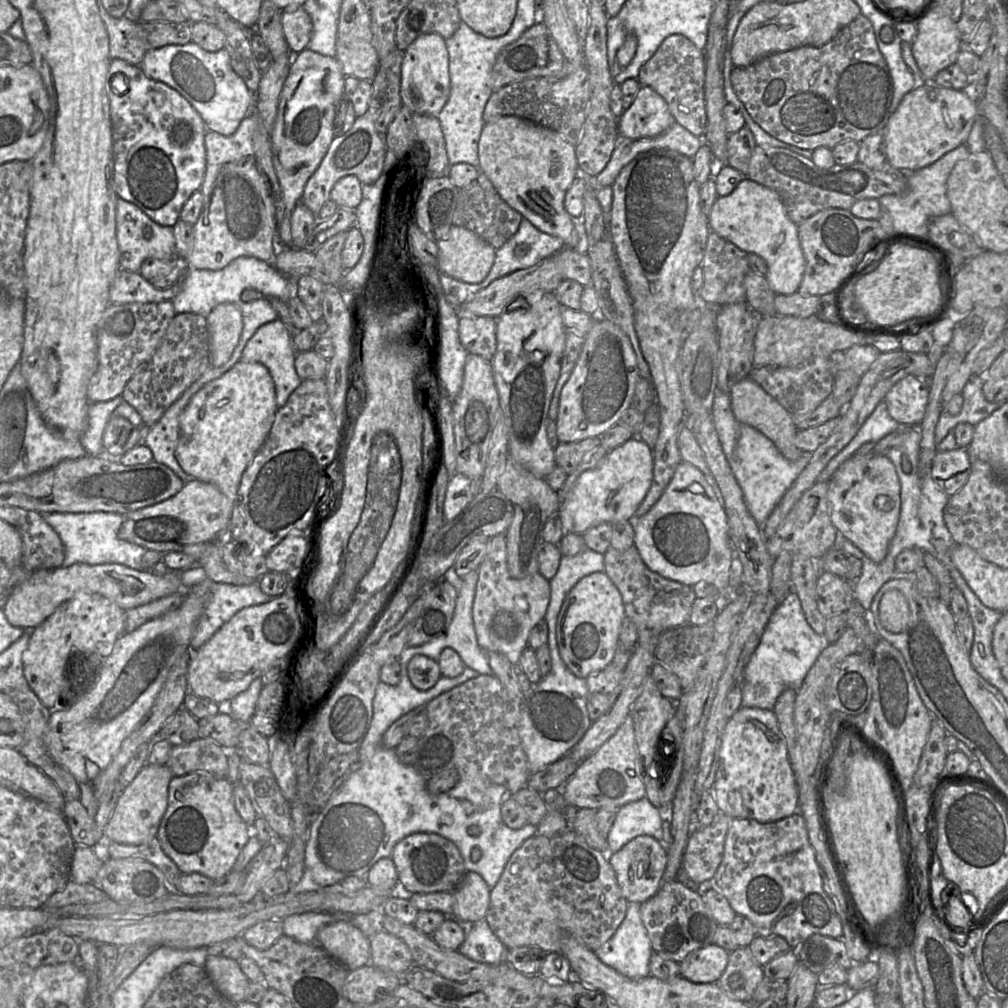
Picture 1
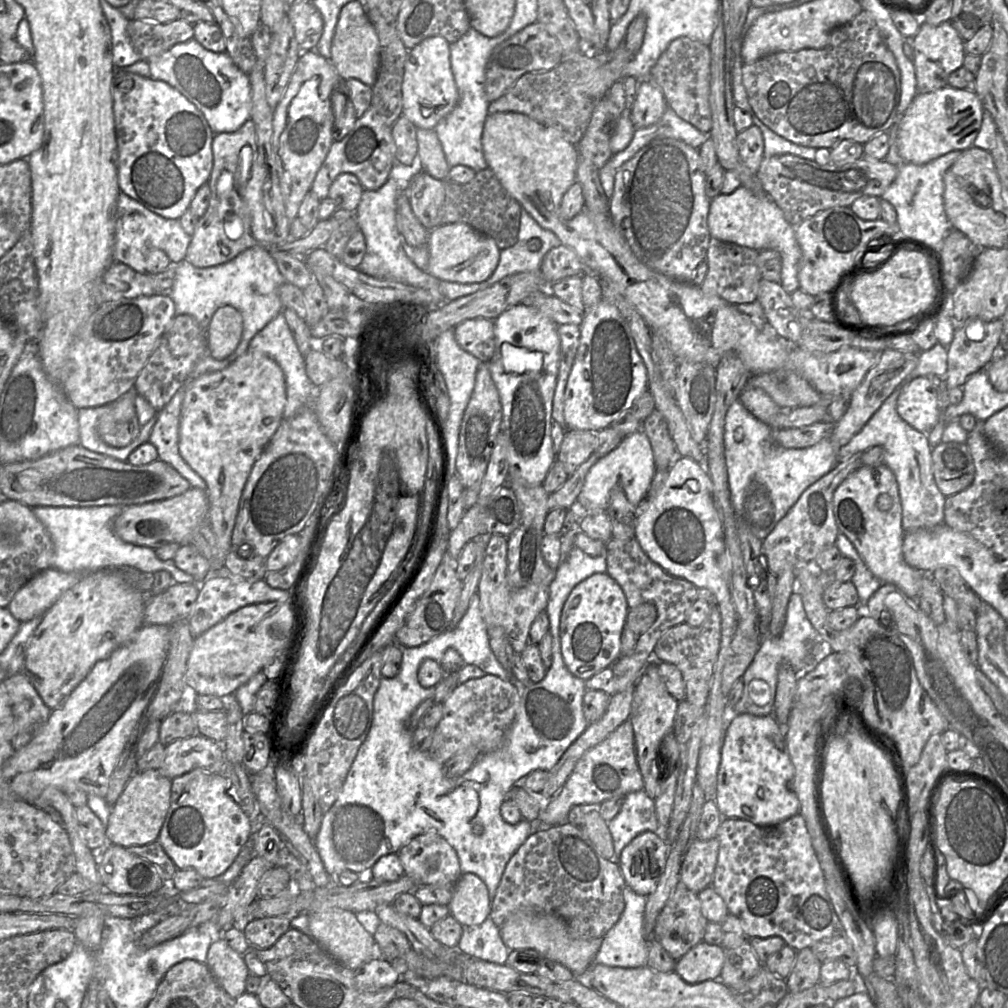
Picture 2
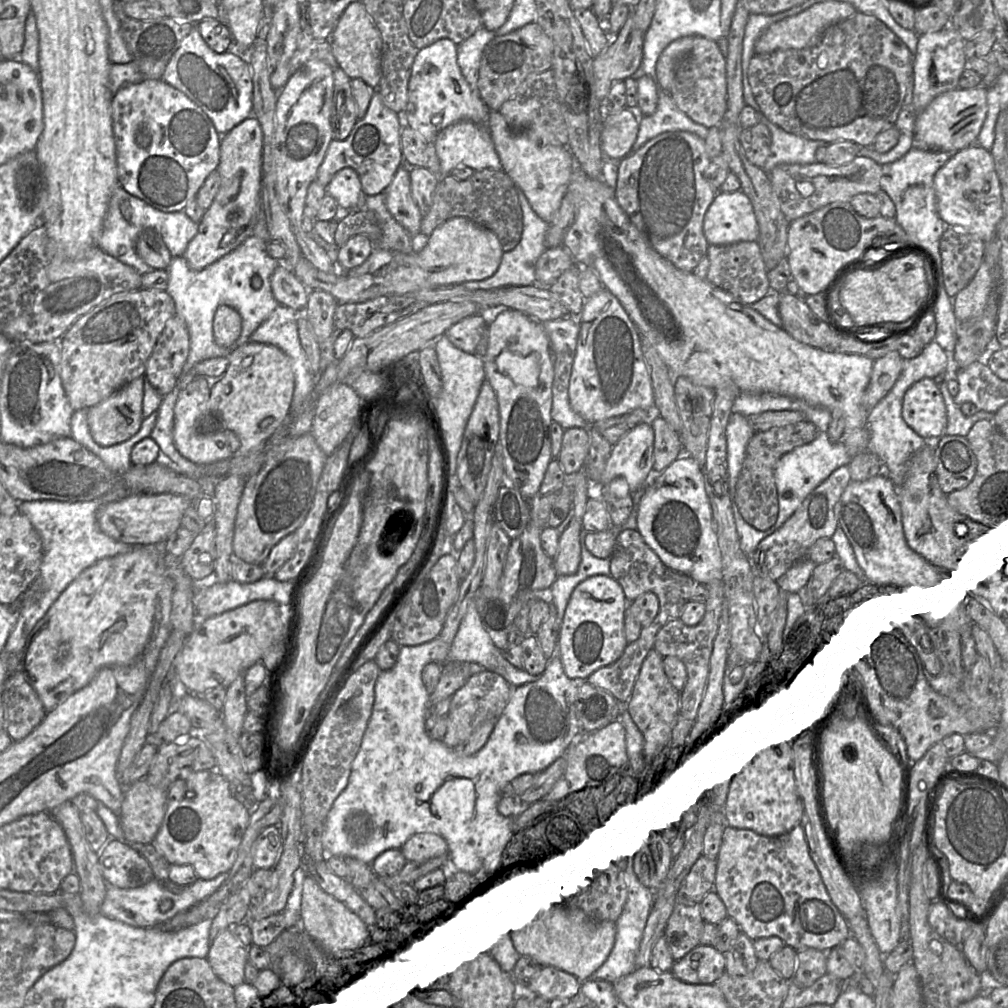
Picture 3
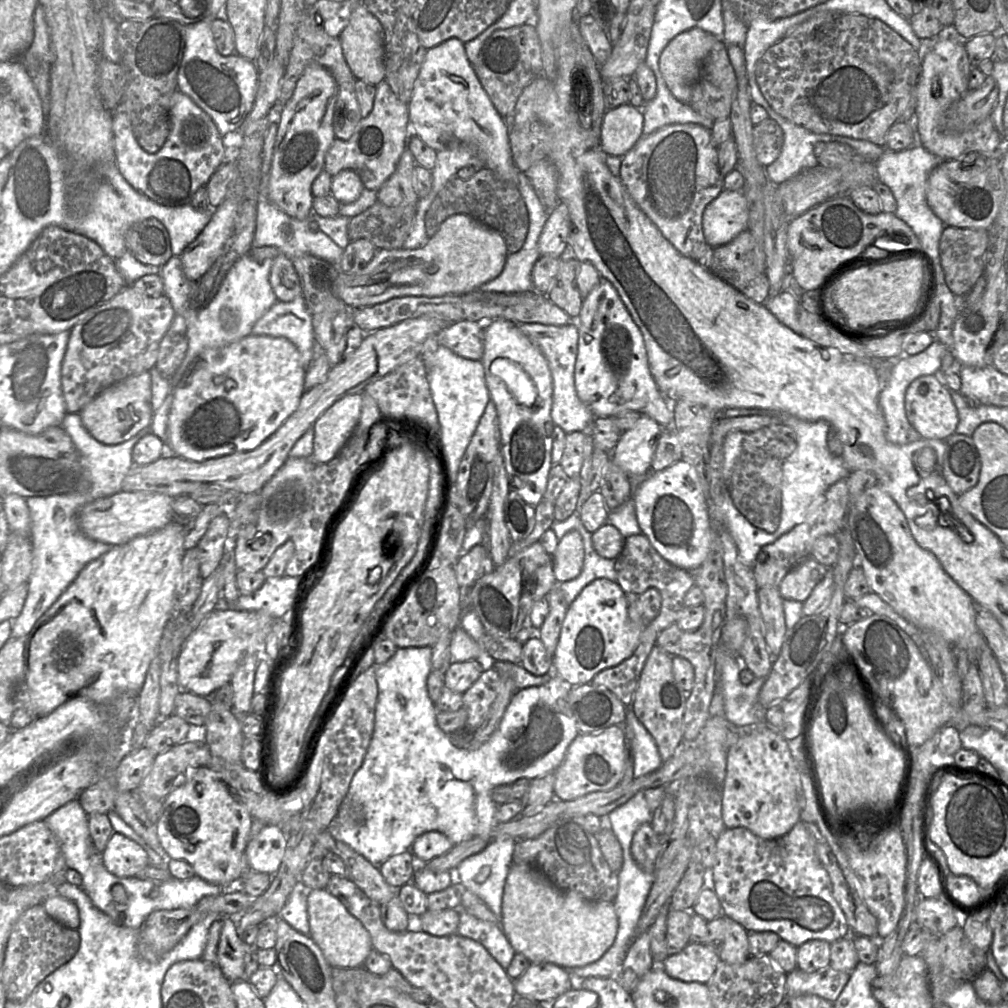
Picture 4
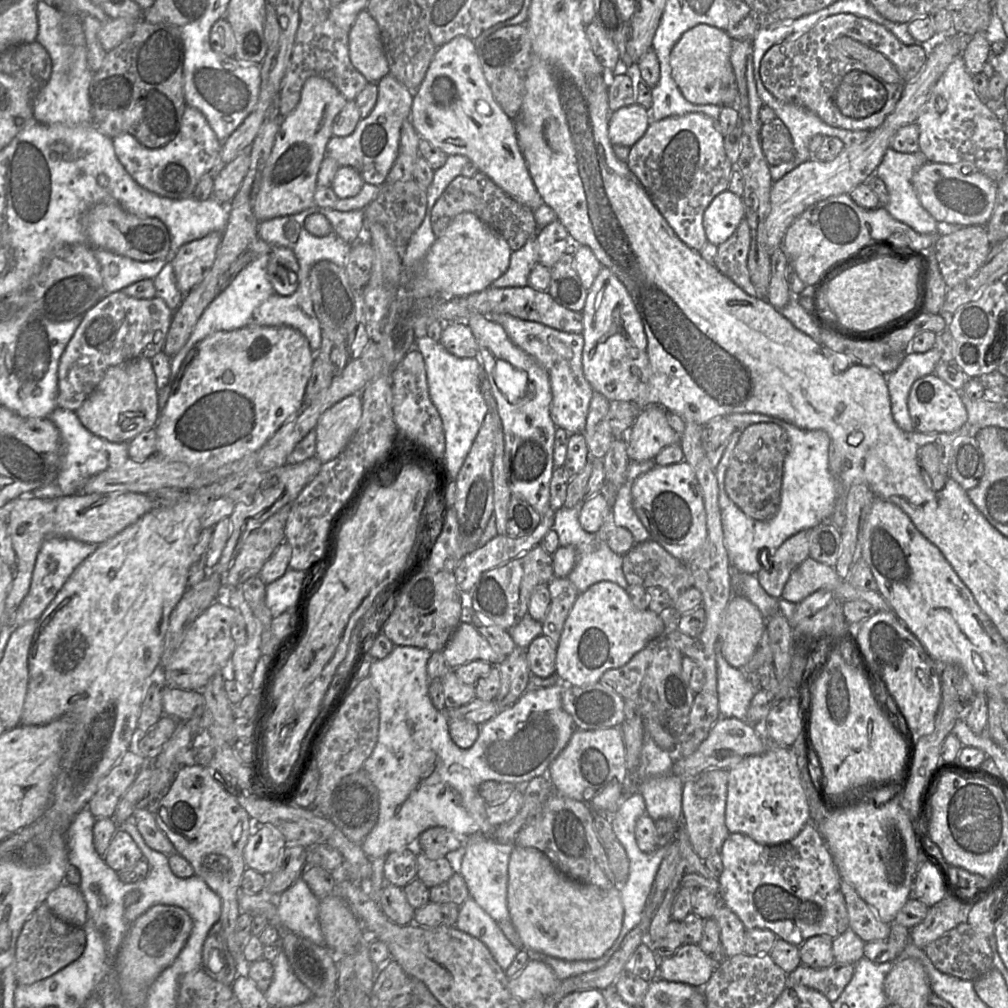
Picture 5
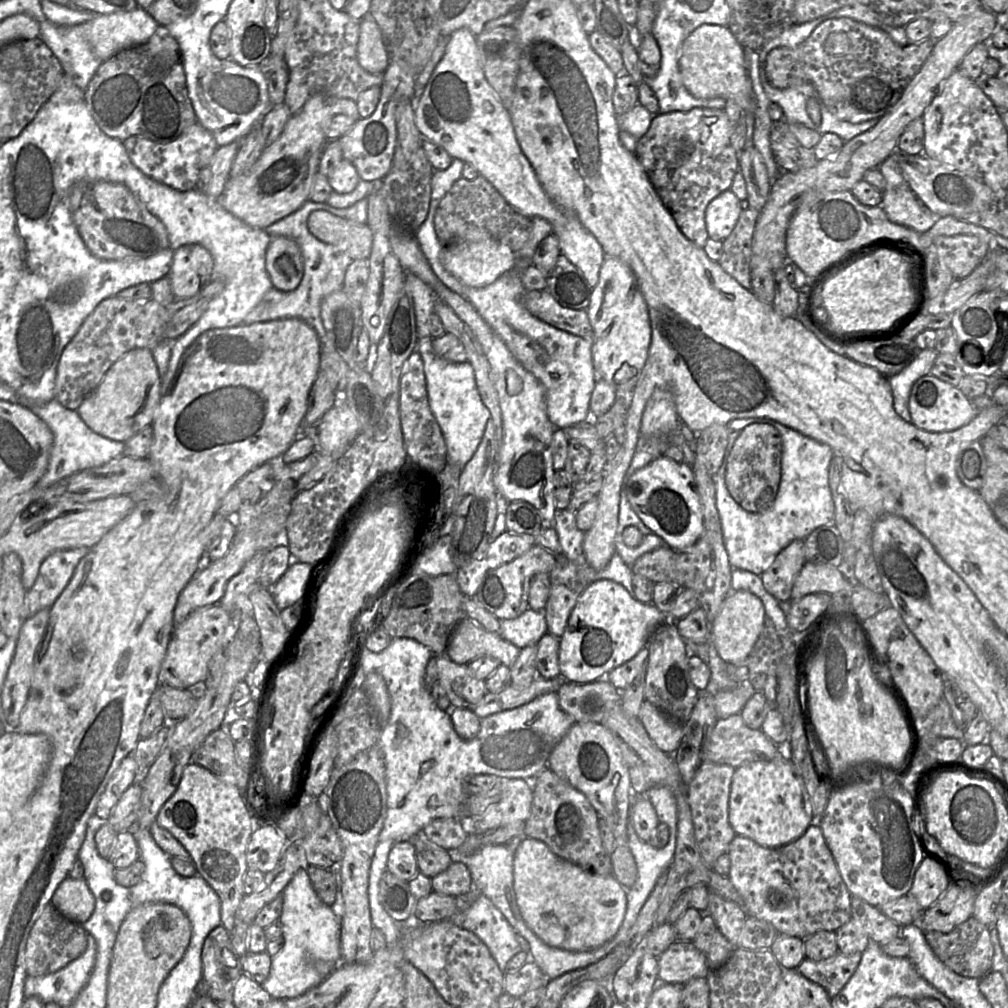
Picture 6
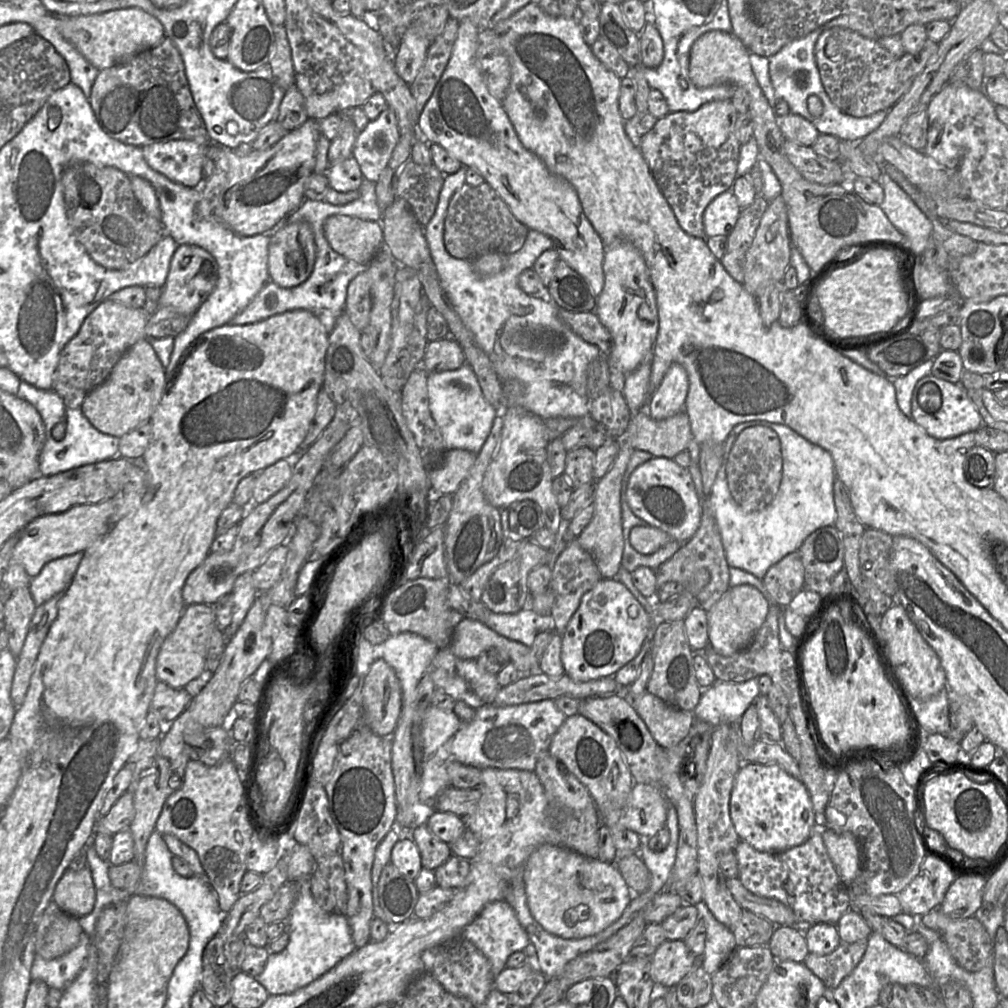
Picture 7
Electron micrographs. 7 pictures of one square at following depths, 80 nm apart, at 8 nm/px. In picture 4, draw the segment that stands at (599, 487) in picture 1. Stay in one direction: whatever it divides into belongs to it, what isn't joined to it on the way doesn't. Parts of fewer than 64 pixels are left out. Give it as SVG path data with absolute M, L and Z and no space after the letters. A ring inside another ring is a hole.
M641 414L631 429L622 432L611 452L612 462L629 476L647 473L651 470L662 429L656 420Z

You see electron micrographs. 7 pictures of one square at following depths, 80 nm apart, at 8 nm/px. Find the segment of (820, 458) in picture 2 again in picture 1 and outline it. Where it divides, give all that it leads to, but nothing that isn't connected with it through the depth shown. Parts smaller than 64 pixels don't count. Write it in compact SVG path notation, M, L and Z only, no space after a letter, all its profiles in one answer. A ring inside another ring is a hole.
M718 387L715 390L711 417L725 457L742 490L746 506L756 523L762 527L786 491L807 466L810 453L803 452L795 461L787 460L768 437L735 418L729 393Z

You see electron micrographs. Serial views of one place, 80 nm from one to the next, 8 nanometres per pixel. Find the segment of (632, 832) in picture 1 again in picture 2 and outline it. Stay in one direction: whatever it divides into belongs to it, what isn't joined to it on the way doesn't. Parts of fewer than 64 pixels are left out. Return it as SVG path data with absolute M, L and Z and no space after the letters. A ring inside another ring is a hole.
M642 789L624 797L619 812L608 822L608 828L614 848L614 854L609 860L618 865L621 851L637 835L651 831L661 836L666 827L660 827L654 799Z

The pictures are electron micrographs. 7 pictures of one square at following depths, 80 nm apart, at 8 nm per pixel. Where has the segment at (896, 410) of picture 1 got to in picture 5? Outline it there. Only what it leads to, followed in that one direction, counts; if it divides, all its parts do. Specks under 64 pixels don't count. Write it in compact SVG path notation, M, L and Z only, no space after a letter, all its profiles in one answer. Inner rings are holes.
M934 373L923 376L912 384L907 404L914 429L921 433L951 433L967 422L968 415L961 399L961 391L955 390Z

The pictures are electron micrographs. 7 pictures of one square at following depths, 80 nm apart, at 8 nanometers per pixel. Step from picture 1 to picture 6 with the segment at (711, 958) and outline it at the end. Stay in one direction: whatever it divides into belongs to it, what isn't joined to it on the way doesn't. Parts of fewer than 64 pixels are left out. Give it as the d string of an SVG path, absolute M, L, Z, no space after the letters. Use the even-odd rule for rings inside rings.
M675 941L657 961L659 983L685 984L694 978L706 978L710 972L706 955L692 941Z

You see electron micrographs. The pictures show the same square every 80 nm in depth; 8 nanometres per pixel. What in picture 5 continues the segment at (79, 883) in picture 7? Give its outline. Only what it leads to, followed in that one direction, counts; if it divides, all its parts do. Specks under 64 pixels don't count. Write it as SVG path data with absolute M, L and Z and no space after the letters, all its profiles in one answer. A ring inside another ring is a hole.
M63 883L47 897L45 904L64 922L83 927L87 920L87 903L79 887Z

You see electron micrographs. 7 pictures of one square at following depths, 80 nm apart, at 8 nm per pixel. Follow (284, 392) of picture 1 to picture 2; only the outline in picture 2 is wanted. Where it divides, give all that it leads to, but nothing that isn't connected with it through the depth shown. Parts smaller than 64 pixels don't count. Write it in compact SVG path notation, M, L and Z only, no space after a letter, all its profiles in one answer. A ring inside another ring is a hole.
M282 312L251 339L248 350L259 351L267 355L282 369L286 385L286 405L283 420L293 418L303 407L314 406L318 388L307 376L304 356L300 353Z

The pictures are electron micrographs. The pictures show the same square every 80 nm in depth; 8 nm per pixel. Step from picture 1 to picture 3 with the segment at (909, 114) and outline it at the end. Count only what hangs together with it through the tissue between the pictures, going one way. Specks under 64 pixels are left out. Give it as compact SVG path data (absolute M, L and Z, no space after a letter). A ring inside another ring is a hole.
M956 88L936 96L928 106L916 115L913 147L924 151L954 153L970 145L976 139L987 113L987 88Z

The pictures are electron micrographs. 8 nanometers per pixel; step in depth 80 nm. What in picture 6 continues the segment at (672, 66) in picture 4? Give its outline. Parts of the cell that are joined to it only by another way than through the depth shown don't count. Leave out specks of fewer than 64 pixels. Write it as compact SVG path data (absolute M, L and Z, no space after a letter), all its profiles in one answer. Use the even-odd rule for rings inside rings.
M703 24L696 28L682 44L679 70L685 88L695 98L734 99L745 112L754 114L756 101L746 68L744 47L728 27Z

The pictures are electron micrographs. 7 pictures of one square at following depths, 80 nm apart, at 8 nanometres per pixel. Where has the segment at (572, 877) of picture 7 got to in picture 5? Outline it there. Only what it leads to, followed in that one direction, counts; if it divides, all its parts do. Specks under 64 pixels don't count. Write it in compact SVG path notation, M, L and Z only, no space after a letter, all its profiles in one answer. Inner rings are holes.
M515 846L512 850L508 862L507 907L525 950L566 961L600 958L615 942L623 922L623 905L615 886L605 890L574 881L562 874L543 852L533 847Z

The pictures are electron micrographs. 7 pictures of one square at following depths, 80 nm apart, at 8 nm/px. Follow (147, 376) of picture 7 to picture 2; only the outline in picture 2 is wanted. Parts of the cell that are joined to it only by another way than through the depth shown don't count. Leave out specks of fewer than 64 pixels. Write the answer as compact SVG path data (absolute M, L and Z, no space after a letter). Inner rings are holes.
M134 388L120 396L110 404L105 405L104 413L97 422L97 432L107 445L122 448L129 445L140 433Z

